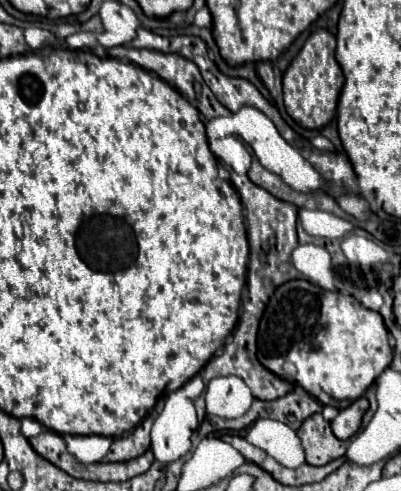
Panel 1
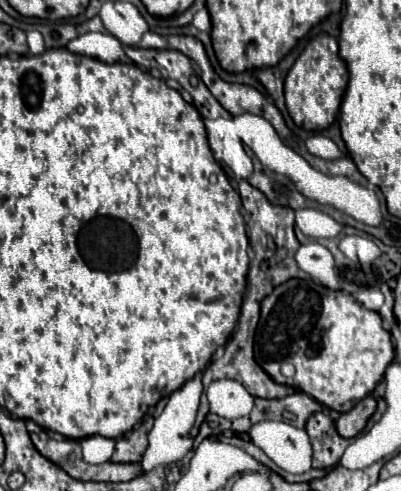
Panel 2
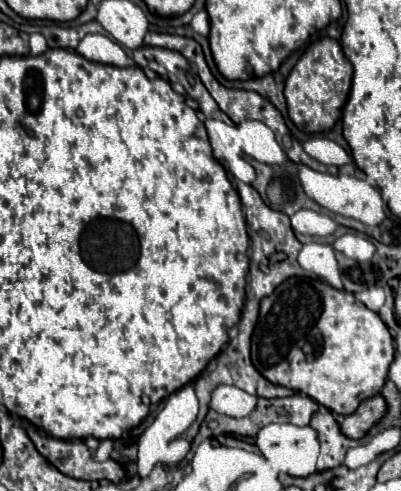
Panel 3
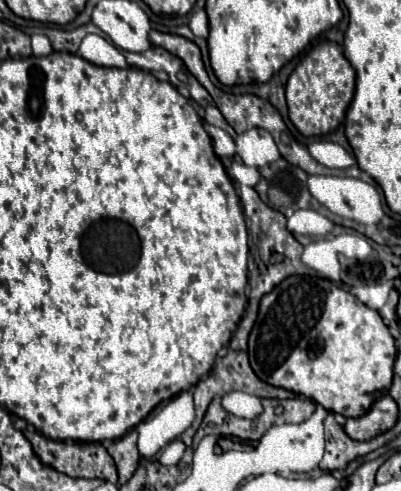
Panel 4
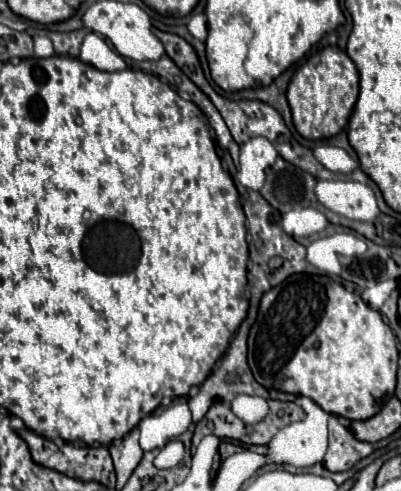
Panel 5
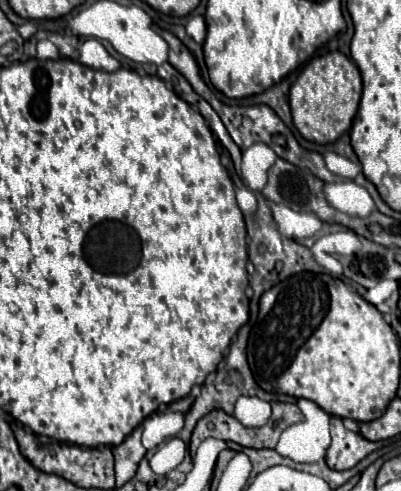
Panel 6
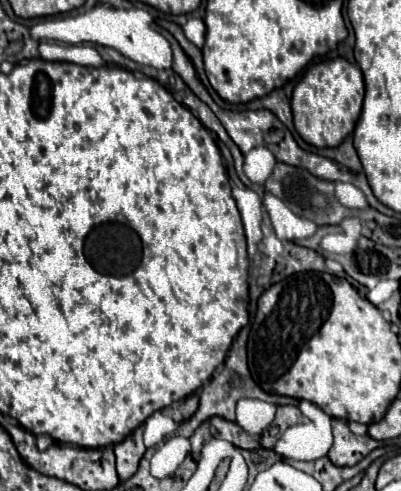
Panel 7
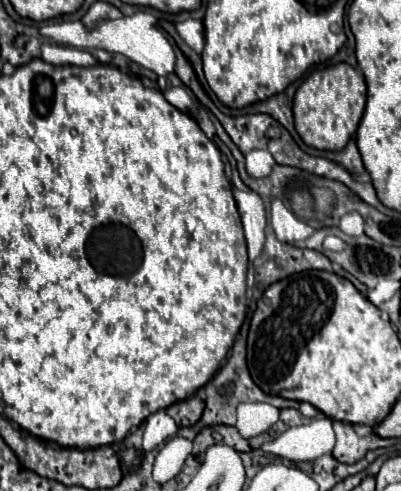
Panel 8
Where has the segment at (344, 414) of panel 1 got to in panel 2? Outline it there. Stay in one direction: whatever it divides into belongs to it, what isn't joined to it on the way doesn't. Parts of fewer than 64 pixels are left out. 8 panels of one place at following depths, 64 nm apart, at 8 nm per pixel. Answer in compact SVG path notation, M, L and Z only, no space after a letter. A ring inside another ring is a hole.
M372 396L362 398L352 410L342 412L340 418L336 420L336 430L342 438L354 438L358 432L366 426L366 420L374 414L376 410L376 400Z

